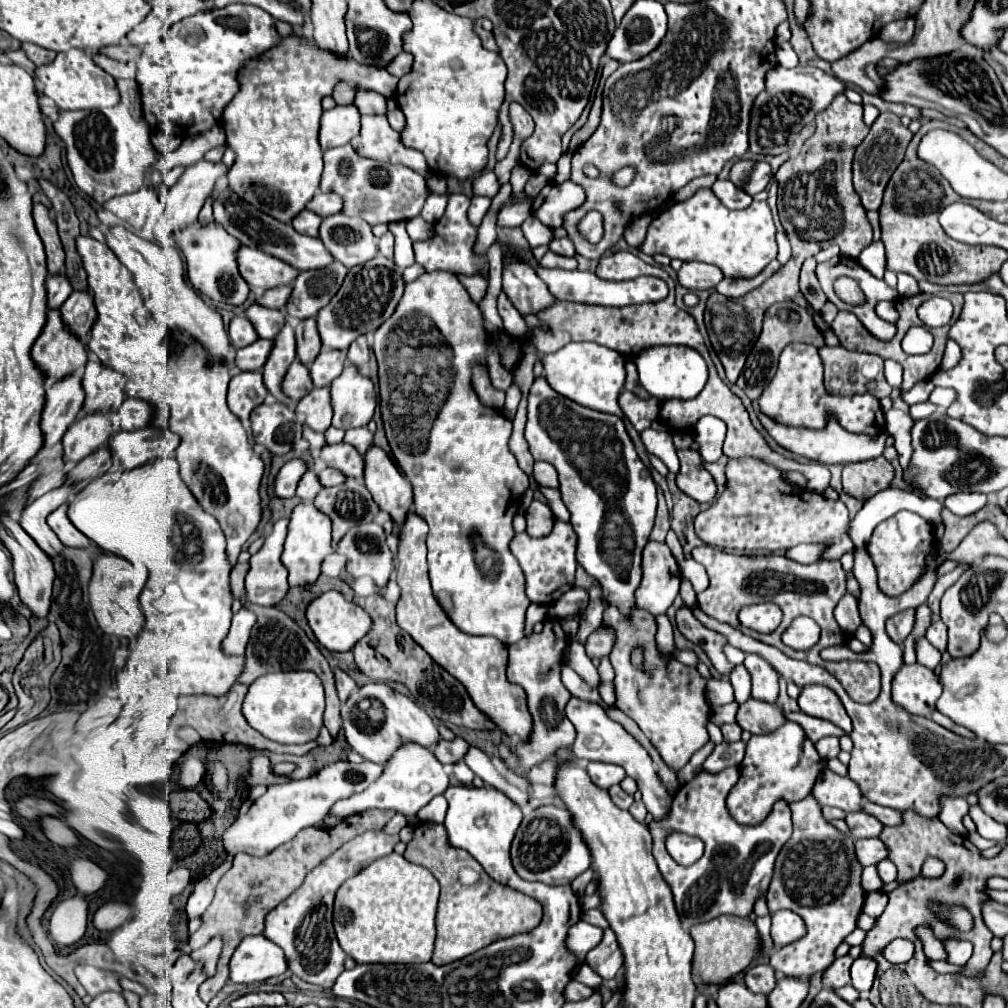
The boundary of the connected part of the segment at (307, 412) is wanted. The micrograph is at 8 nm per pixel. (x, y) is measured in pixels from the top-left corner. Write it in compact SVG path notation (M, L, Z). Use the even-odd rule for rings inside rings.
M314 388L310 394L306 394L298 406L296 412L304 418L304 422L314 428L316 432L326 432L332 420L332 402L330 402L330 388Z

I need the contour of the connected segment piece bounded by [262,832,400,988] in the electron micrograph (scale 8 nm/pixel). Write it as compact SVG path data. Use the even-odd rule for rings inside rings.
M364 832L356 836L354 840L342 844L332 856L328 856L322 864L318 864L304 880L302 888L298 888L290 898L286 898L278 908L274 908L266 918L264 936L280 946L286 954L288 968L292 974L302 978L304 982L318 984L322 988L332 988L334 980L344 972L344 960L346 954L338 946L334 928L332 928L332 908L334 908L334 894L338 888L356 872L372 864L374 860L390 854L394 850L394 844L400 842L400 838L394 834L384 832Z

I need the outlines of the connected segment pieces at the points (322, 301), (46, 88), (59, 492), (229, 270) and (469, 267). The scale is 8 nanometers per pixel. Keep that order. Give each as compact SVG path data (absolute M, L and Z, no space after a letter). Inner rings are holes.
M334 260L330 266L320 270L300 272L294 282L294 292L286 304L286 312L292 318L312 318L324 308L334 292L340 290L348 268Z
M72 48L68 52L60 52L50 64L38 66L34 76L42 84L42 94L48 96L60 110L98 110L120 102L116 80L98 68L86 50Z
M68 484L68 486L60 486L48 494L44 494L42 498L34 500L22 514L20 518L20 526L38 542L38 546L48 552L48 556L54 556L54 552L58 552L58 548L62 548L60 538L54 534L54 530L48 526L46 516L50 512L54 512L58 506L62 506L64 502L68 502L72 496L76 496L82 488L76 484Z
M196 222L190 228L186 228L186 232L176 234L176 240L188 262L188 278L198 292L206 294L214 302L224 302L234 306L244 304L250 288L246 280L242 280L238 272L238 264L234 260L234 250L238 250L240 244L234 238L230 238L228 232L224 232L222 228L216 228L216 224L202 228L200 222Z
M452 194L448 200L448 208L442 216L442 220L434 226L434 236L426 242L416 242L414 244L414 254L416 254L416 262L422 264L426 268L426 272L434 272L434 270L444 270L444 272L452 272L452 274L476 274L486 258L484 256L476 256L472 252L478 228L474 228L466 216L470 206L470 198L464 194Z

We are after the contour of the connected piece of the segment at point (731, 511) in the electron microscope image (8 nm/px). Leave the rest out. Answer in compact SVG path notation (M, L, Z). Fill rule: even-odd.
M730 460L728 466L726 466L726 478L728 478L726 492L722 492L722 494L718 496L718 500L714 500L714 504L712 504L708 510L700 512L700 514L696 516L696 522L694 522L698 538L704 540L706 544L718 546L718 548L726 548L726 550L770 550L770 552L788 550L788 548L792 548L792 546L796 546L796 544L828 544L828 548L824 548L824 552L822 552L822 560L840 560L842 554L846 554L846 552L850 552L850 550L854 548L854 544L852 544L852 540L850 540L850 536L848 536L848 524L850 524L848 508L846 508L840 500L828 500L828 498L818 496L818 494L814 494L814 492L808 492L807 490L800 490L800 488L796 488L796 486L790 486L790 484L782 478L782 472L780 472L778 468L768 466L768 464L762 464L762 462L758 462L758 460Z

